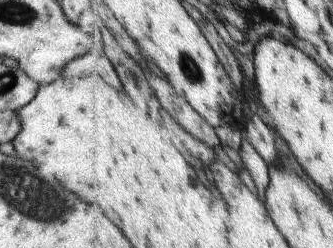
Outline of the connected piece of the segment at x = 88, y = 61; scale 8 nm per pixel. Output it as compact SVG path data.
M106 53L75 57L75 59L71 59L71 63L67 63L67 67L63 67L63 78L89 76L104 77L119 91L126 91L115 65L113 65L111 58Z

